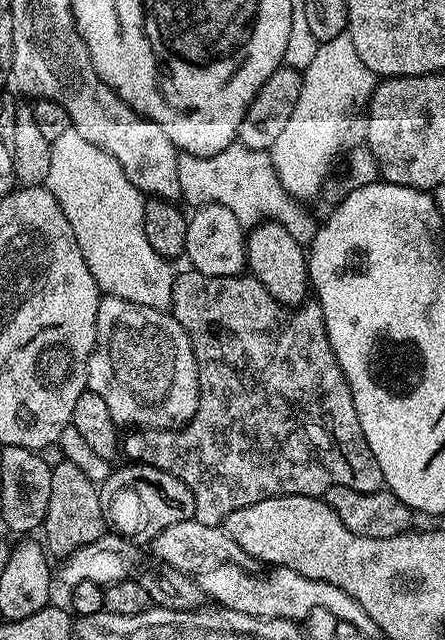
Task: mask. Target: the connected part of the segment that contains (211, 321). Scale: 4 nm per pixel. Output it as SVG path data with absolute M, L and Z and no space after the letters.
M192 268L186 274L178 273L173 279L173 305L171 313L174 320L187 332L193 355L197 361L197 379L199 380L199 400L193 419L180 428L172 430L146 430L133 428L123 438L123 454L130 463L142 462L148 466L159 468L163 472L171 472L187 488L191 488L191 496L195 496L195 512L193 517L199 524L221 526L231 512L239 512L239 508L247 508L247 504L259 504L259 500L278 498L288 494L302 494L316 498L324 496L328 490L336 486L346 486L355 492L375 492L385 486L383 472L379 468L379 460L371 452L367 440L363 436L363 428L359 424L359 416L355 412L355 400L351 396L351 388L347 384L347 376L343 368L339 368L339 360L331 348L331 340L327 336L325 317L321 303L306 300L299 306L284 306L259 284L252 276L207 276Z

